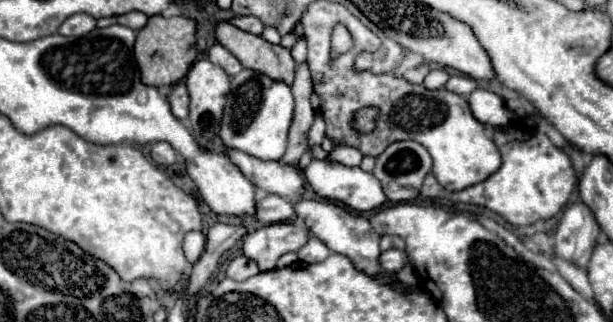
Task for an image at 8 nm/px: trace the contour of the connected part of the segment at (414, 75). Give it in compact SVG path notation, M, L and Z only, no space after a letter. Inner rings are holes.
M420 65L420 67L408 69L402 77L406 77L406 81L410 81L410 83L422 83L422 81L424 81L424 77L428 75L428 71L430 71L430 67L428 67L428 65Z

